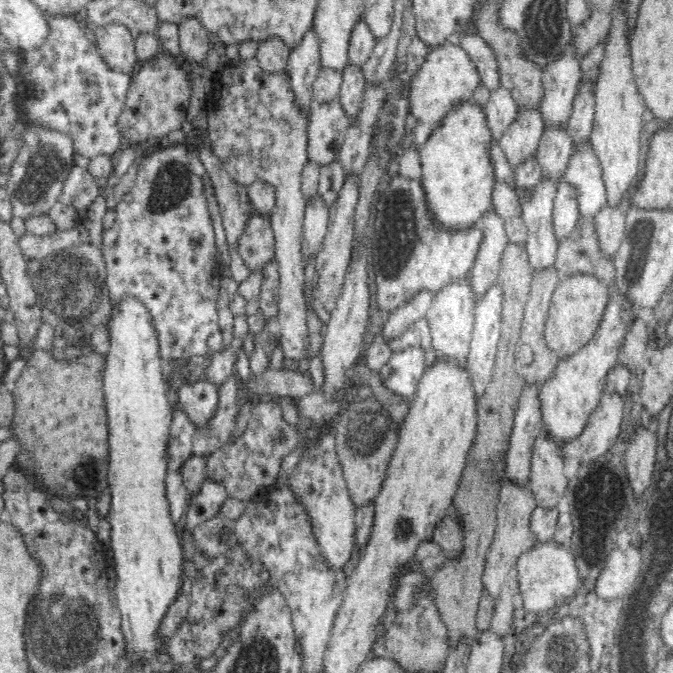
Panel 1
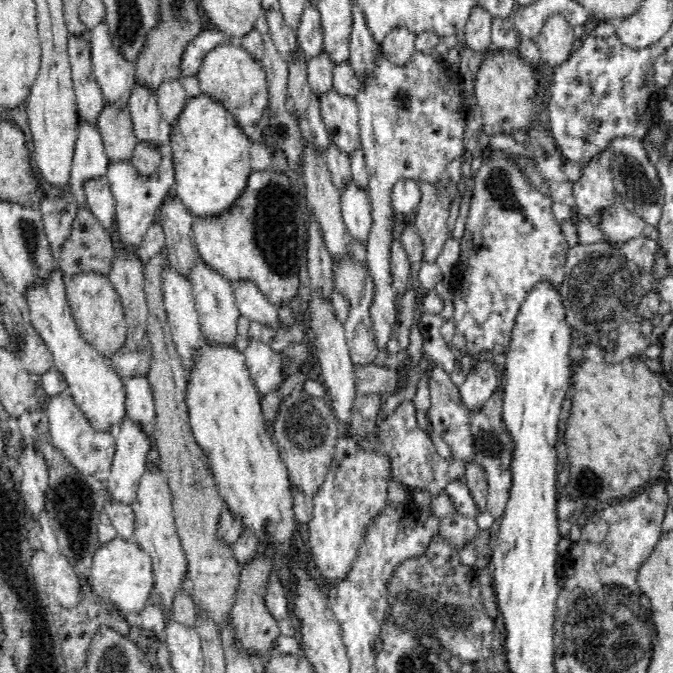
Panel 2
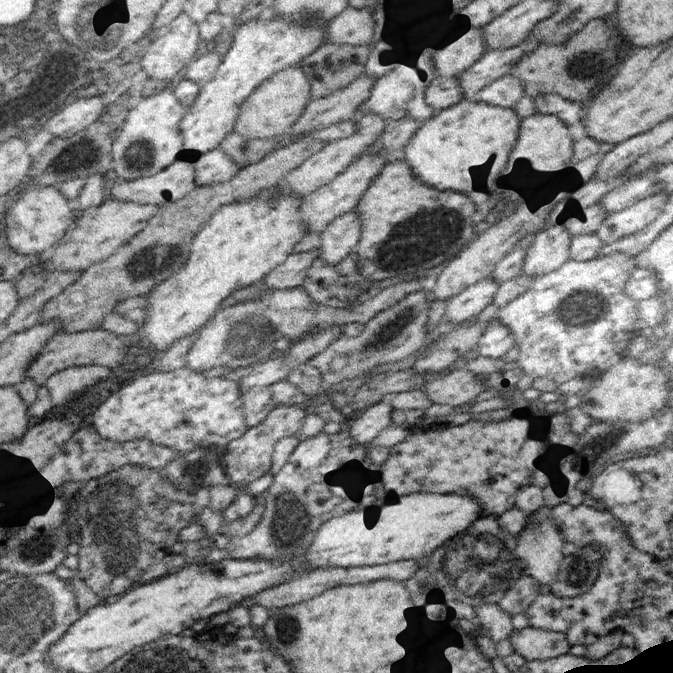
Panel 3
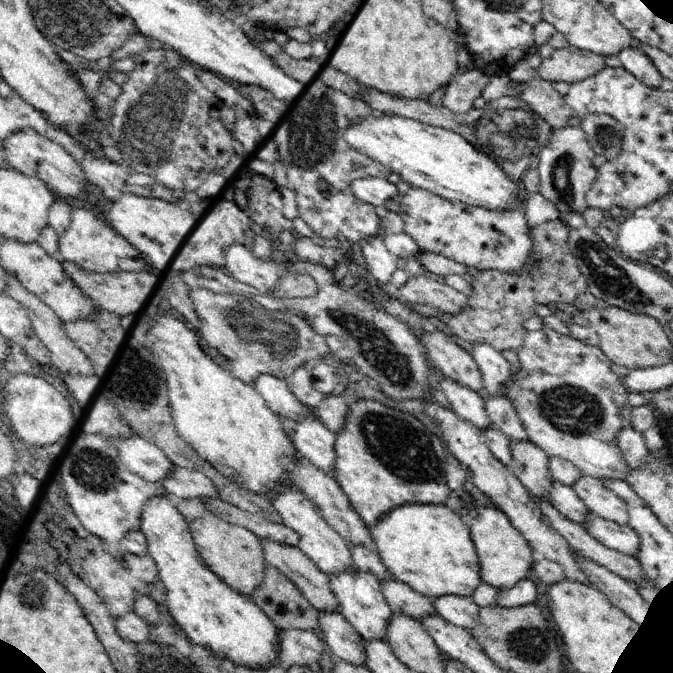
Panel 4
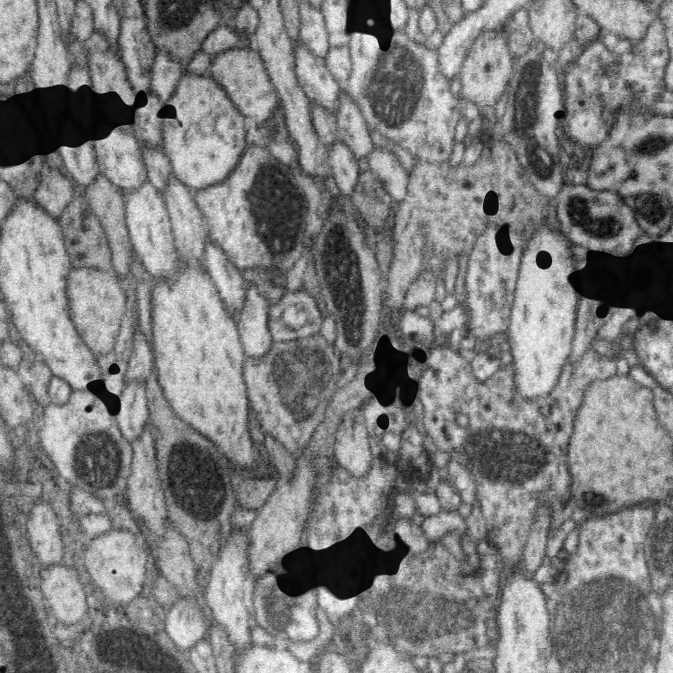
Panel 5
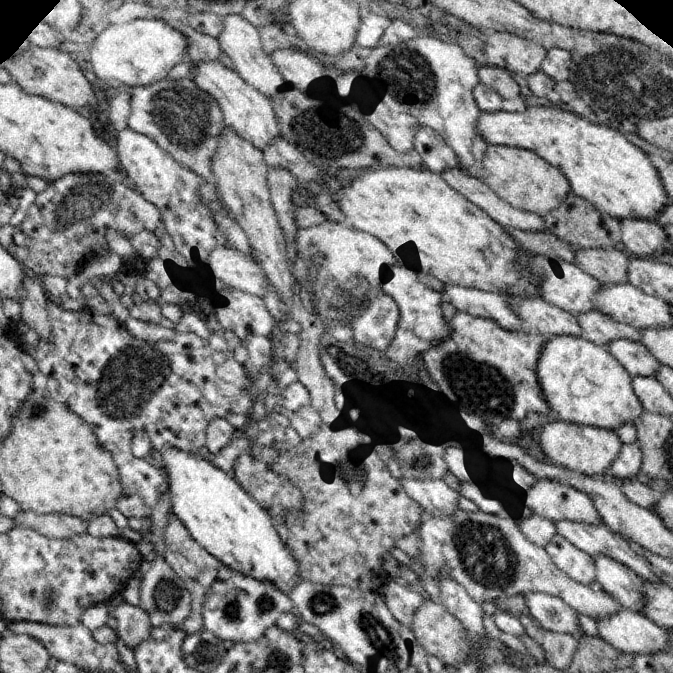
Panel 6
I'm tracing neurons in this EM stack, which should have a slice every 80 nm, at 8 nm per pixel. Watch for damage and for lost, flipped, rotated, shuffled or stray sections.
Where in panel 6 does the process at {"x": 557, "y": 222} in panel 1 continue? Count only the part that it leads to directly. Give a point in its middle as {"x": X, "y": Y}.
{"x": 654, "y": 279}

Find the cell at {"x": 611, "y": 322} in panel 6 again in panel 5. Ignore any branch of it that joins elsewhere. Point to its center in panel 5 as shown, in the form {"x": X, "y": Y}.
{"x": 155, "y": 160}

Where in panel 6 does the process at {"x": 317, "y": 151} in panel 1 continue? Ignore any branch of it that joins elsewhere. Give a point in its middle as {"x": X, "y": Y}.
{"x": 555, "y": 502}

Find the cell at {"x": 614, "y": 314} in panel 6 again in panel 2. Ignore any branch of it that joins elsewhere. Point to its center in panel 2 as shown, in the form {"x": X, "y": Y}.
{"x": 137, "y": 200}

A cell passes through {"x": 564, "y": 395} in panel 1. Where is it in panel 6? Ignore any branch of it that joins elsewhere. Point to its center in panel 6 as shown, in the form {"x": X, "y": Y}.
{"x": 603, "y": 169}

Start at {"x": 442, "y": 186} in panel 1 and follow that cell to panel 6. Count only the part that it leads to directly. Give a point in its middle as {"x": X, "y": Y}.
{"x": 583, "y": 383}

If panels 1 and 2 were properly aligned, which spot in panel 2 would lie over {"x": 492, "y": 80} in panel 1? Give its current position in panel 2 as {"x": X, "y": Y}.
{"x": 180, "y": 80}

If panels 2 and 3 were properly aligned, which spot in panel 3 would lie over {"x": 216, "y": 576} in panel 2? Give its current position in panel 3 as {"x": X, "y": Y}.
{"x": 69, "y": 312}

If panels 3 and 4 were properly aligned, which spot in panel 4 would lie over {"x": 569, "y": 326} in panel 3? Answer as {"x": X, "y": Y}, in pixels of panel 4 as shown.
{"x": 559, "y": 385}

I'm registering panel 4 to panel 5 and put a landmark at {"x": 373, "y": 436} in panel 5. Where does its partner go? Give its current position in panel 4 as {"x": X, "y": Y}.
{"x": 259, "y": 247}

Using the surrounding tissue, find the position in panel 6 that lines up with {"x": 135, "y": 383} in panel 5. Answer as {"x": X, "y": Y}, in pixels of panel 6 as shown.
{"x": 441, "y": 158}

